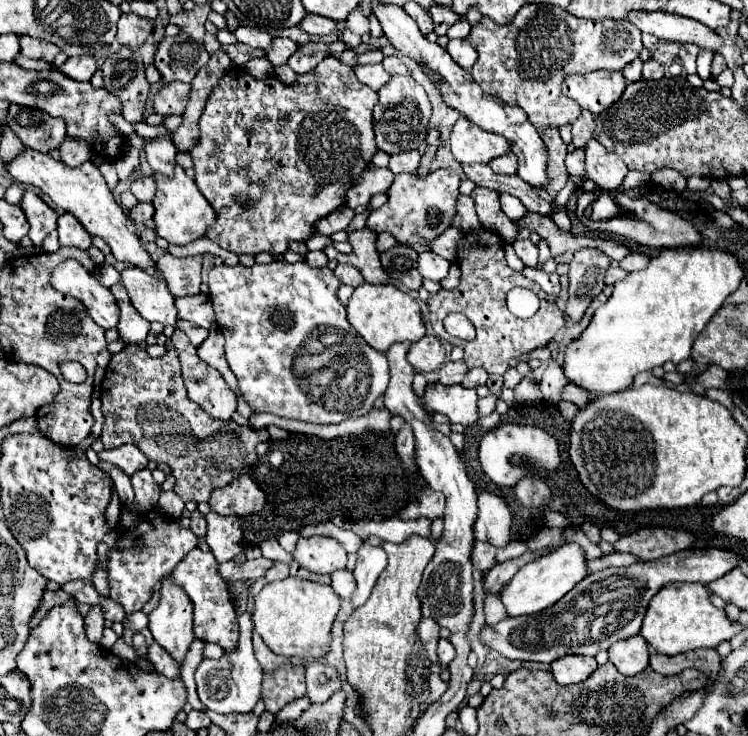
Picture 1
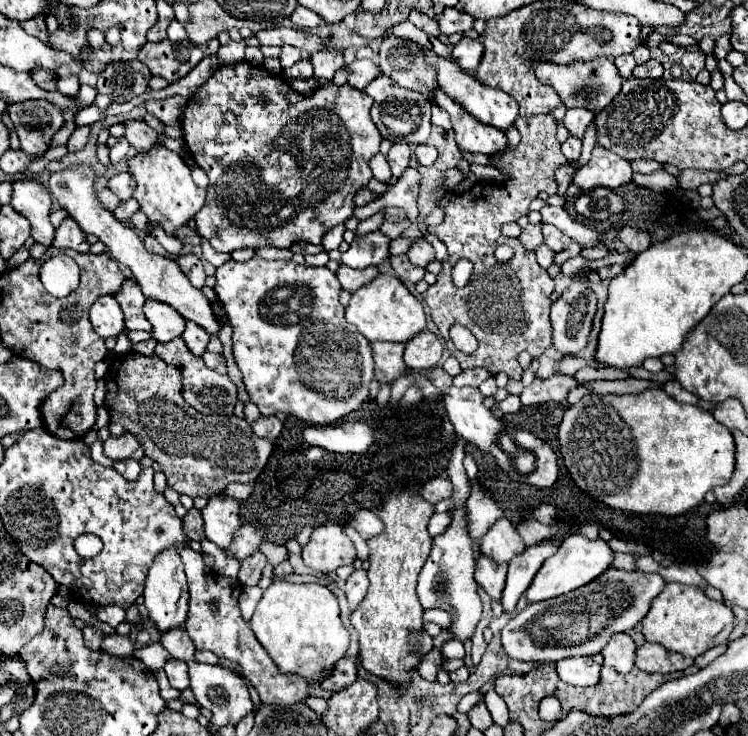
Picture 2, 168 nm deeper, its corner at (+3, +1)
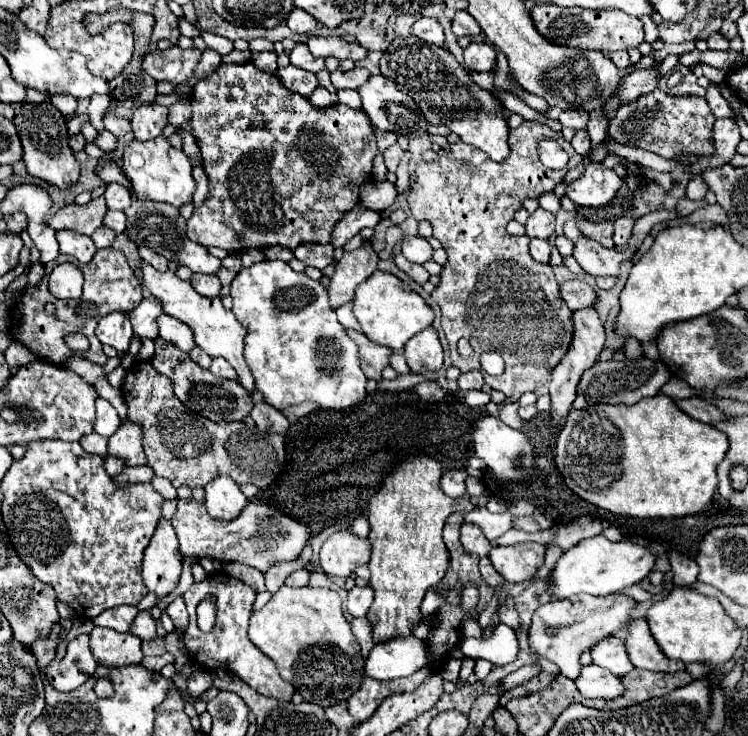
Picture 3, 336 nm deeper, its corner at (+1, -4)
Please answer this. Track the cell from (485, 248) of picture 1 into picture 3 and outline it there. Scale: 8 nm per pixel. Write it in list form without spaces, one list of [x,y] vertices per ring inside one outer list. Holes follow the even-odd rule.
[[[525,121],[521,127],[513,129],[509,135],[509,145],[511,145],[511,155],[505,161],[495,163],[489,161],[489,157],[481,149],[475,149],[473,145],[467,145],[463,141],[451,143],[449,151],[441,149],[435,161],[417,165],[415,183],[407,193],[407,201],[413,217],[417,221],[427,219],[433,227],[433,237],[449,253],[449,261],[441,271],[441,283],[435,287],[431,297],[441,307],[441,325],[451,347],[453,365],[459,367],[461,371],[471,371],[471,369],[483,371],[479,365],[479,355],[483,351],[501,353],[501,357],[505,359],[503,375],[491,377],[485,373],[483,379],[491,389],[503,391],[513,401],[519,401],[523,393],[543,387],[549,381],[549,375],[557,367],[557,363],[567,355],[573,337],[573,321],[571,321],[573,311],[561,299],[559,285],[553,277],[551,267],[537,263],[529,255],[529,237],[513,237],[505,231],[505,225],[513,219],[515,211],[523,205],[523,199],[539,197],[547,191],[553,191],[555,185],[563,181],[565,173],[577,167],[583,161],[583,157],[575,153],[571,143],[561,133],[553,131],[551,127],[539,121]],[[543,135],[557,139],[563,145],[563,149],[569,153],[569,165],[565,169],[553,171],[539,161],[537,141]],[[459,339],[467,339],[471,343],[473,355],[469,359],[455,357],[455,347]]]

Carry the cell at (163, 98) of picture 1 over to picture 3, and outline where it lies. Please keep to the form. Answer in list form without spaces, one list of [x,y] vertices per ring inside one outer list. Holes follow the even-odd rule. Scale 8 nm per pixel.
[[[187,99],[177,101],[175,105],[169,107],[169,123],[171,125],[177,125],[179,127],[181,123],[185,123],[189,119],[191,119],[191,105],[189,105]]]

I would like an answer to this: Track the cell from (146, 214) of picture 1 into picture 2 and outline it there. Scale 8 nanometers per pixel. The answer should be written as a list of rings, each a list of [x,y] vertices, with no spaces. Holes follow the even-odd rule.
[[[129,198],[129,200],[121,202],[121,204],[115,208],[115,212],[113,212],[113,214],[115,214],[115,218],[117,218],[117,220],[125,222],[125,220],[129,220],[137,210],[139,210],[137,200],[135,200],[135,198]]]

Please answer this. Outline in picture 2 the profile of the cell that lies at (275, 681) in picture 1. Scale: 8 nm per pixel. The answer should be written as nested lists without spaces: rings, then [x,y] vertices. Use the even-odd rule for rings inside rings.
[[[189,546],[179,548],[179,554],[185,564],[185,574],[189,582],[189,616],[185,622],[185,630],[189,632],[195,648],[199,652],[203,650],[213,652],[221,660],[231,660],[239,664],[243,668],[245,678],[259,692],[263,704],[289,706],[301,702],[307,696],[309,682],[305,682],[305,678],[299,678],[297,674],[279,672],[277,664],[269,658],[269,654],[261,648],[261,644],[253,636],[253,630],[243,622],[237,604],[241,594],[241,582],[227,576],[219,576],[215,572],[207,572],[203,554],[191,550]]]

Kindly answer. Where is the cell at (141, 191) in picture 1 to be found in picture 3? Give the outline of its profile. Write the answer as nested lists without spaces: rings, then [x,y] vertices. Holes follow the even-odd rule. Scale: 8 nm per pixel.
[[[111,183],[111,185],[107,185],[105,201],[107,201],[107,209],[127,209],[131,205],[129,189],[125,189],[123,185]]]

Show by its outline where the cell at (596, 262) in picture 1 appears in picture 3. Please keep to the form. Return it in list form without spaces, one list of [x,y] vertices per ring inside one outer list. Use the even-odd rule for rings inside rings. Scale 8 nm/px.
[[[593,307],[589,309],[581,309],[581,311],[575,311],[573,313],[573,321],[575,321],[575,337],[573,337],[573,343],[571,343],[571,349],[569,353],[565,355],[565,359],[553,369],[551,373],[551,381],[549,381],[549,397],[551,397],[551,415],[553,415],[553,421],[555,421],[555,429],[561,431],[563,423],[565,423],[565,417],[569,415],[571,411],[571,405],[575,401],[575,389],[577,389],[577,383],[581,379],[581,375],[599,361],[599,355],[603,351],[603,345],[605,345],[605,329],[599,321],[599,315]]]

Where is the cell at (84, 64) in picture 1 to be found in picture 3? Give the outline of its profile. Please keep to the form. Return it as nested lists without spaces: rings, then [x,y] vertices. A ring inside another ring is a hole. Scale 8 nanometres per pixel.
[[[61,95],[61,97],[53,97],[51,103],[53,103],[65,117],[75,115],[75,109],[77,109],[77,99],[75,99],[75,97],[71,97],[71,95]]]

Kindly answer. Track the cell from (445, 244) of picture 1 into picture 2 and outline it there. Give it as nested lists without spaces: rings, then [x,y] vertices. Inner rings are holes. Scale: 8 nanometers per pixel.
[[[405,236],[395,238],[391,242],[391,254],[407,254],[413,242],[417,242],[417,238],[405,238]]]

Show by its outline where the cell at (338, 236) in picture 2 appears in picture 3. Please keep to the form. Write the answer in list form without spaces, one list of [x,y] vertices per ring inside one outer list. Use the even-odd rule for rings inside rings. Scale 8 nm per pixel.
[[[357,205],[353,211],[345,213],[341,221],[333,229],[331,243],[335,247],[343,247],[351,237],[355,237],[365,227],[375,227],[381,220],[379,212],[367,209],[365,205]]]

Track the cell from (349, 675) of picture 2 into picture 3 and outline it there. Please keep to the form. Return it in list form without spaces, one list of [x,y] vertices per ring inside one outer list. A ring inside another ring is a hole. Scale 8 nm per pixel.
[[[365,617],[363,619],[351,619],[351,629],[353,629],[357,643],[363,649],[363,657],[367,657],[369,649],[375,645],[373,643],[373,627],[371,627],[369,619],[365,619]]]

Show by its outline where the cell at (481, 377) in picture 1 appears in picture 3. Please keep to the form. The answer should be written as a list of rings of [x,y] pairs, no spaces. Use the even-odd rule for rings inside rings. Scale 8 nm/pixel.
[[[469,371],[469,373],[461,373],[461,377],[457,379],[459,389],[461,391],[471,391],[471,389],[481,389],[483,387],[483,377],[479,371]]]

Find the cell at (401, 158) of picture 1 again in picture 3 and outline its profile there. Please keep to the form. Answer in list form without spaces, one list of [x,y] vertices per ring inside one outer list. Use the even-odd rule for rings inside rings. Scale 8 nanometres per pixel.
[[[391,145],[383,155],[385,155],[385,165],[387,165],[387,169],[389,169],[389,171],[395,171],[397,165],[399,165],[399,161],[401,161],[401,157],[403,157],[403,149],[401,149],[399,145]]]

